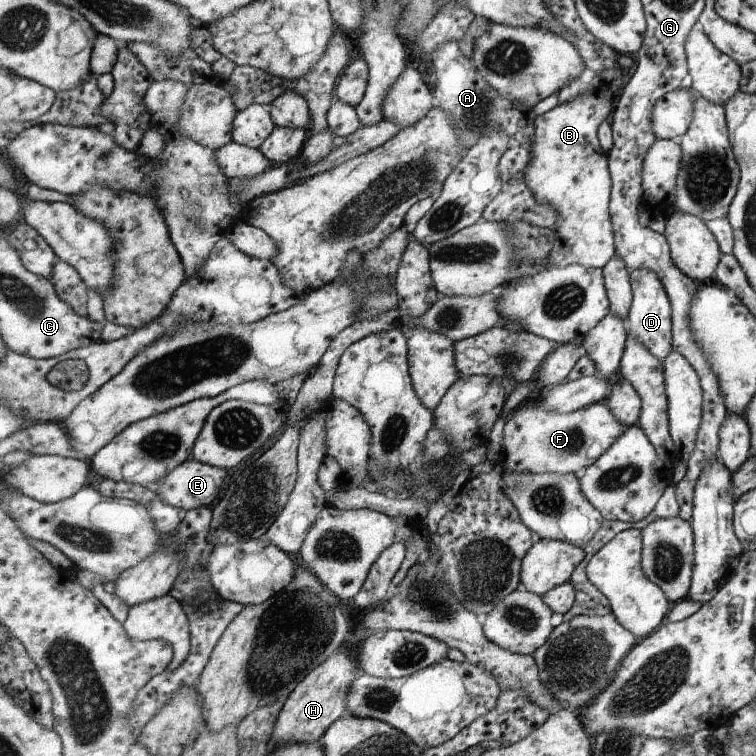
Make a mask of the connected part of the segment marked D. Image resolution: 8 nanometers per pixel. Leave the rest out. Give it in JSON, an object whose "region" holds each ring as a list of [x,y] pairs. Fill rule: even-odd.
{"region":[[[640,267],[630,275],[634,288],[634,299],[628,329],[641,344],[647,344],[647,348],[663,361],[674,351],[674,324],[670,296],[657,272]]]}

